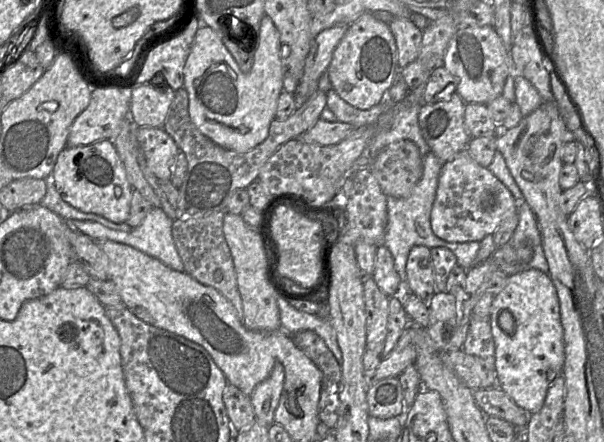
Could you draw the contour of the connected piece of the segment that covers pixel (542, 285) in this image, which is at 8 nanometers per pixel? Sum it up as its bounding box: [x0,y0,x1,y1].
[489,269,565,413]

